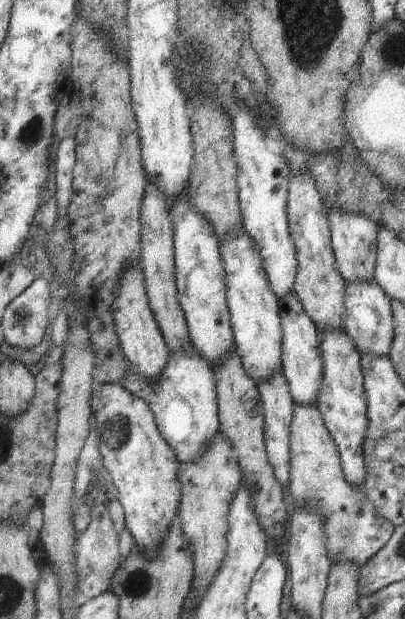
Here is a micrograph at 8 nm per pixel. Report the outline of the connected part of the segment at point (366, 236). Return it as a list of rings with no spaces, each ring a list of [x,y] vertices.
[[[338,210],[326,211],[331,248],[335,257],[335,266],[345,282],[372,282],[376,250],[377,223],[361,214],[349,214]]]

